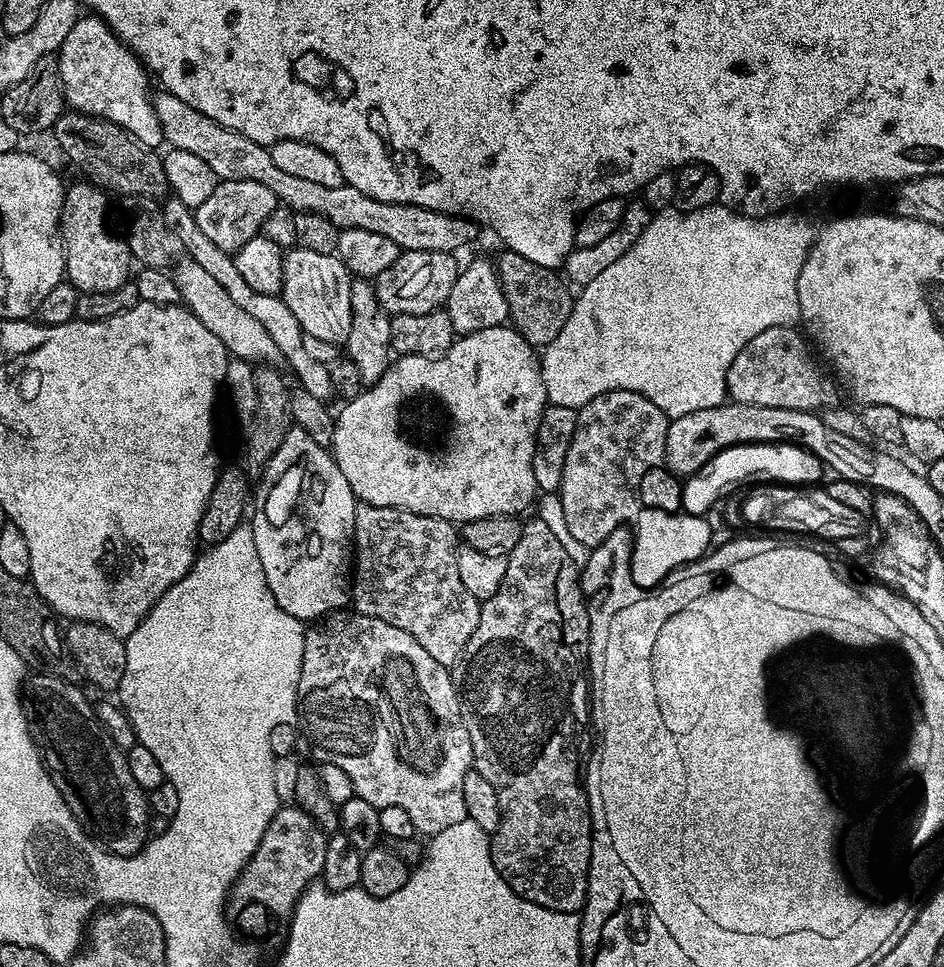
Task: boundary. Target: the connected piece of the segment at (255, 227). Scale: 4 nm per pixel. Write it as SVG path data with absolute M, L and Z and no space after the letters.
M222 180L216 189L202 202L202 206L195 208L196 221L202 234L214 242L222 251L235 254L235 252L250 242L250 238L261 235L266 218L278 207L274 190L261 186L259 182L246 182L245 180Z

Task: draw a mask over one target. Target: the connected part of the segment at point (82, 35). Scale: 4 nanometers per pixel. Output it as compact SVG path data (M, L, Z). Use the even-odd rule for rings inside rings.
M95 14L81 15L80 20L74 22L70 34L66 34L66 42L62 42L55 57L58 62L60 84L64 87L64 102L71 111L114 122L114 126L122 126L122 130L138 138L138 142L142 142L142 146L147 148L159 149L165 143L162 122L158 118L155 106L152 105L150 91L148 92L149 69L143 60L136 57L131 48L126 47L117 38L102 17Z

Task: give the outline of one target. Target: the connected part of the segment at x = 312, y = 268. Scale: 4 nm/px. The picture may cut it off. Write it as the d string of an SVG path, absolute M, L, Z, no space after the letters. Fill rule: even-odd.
M293 246L283 253L282 298L294 318L298 318L305 336L313 336L322 342L343 345L350 334L351 308L350 292L353 277L348 267L335 254L318 254Z

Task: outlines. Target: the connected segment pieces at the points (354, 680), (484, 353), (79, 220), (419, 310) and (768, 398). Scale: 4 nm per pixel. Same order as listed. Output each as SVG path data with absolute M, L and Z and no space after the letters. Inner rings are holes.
M341 610L330 612L327 616L315 621L305 631L304 649L302 650L302 674L296 691L296 711L299 723L304 723L302 736L308 739L312 752L317 756L317 761L338 766L350 777L352 790L366 802L370 802L378 809L386 806L399 806L410 814L417 833L431 838L446 826L454 826L454 822L462 822L468 819L466 814L466 802L462 798L462 778L466 778L468 772L473 771L472 747L470 746L470 734L466 734L464 719L460 713L460 696L456 693L456 687L452 681L451 671L445 665L434 662L422 646L406 630L398 630L398 626L390 626L390 622L382 622L382 618L367 616L355 610Z
M511 326L478 330L469 336L453 339L452 345L441 356L396 356L376 382L365 387L362 390L365 392L358 393L341 412L337 411L334 416L336 425L330 451L336 460L338 470L342 470L342 474L346 474L346 482L350 482L350 490L356 495L357 501L370 506L386 506L423 516L451 520L456 526L463 525L466 520L477 520L487 516L516 516L521 514L520 512L526 511L531 504L533 507L538 496L538 489L534 482L534 466L532 465L536 449L536 431L538 422L548 404L546 386L542 382L540 359L537 349L533 345L527 344L523 336ZM412 392L436 392L436 396L440 396L440 400L444 400L444 404L448 404L448 408L452 408L456 428L452 428L452 436L448 439L448 448L444 448L444 452L423 452L421 448L412 448L412 444L404 444L404 440L400 440L400 432L396 432L396 408L400 408L400 403L407 396L412 396Z
M80 178L77 184L69 183L64 190L64 201L60 207L60 235L64 237L64 275L67 283L73 284L79 292L105 292L106 290L118 290L118 286L129 283L130 272L128 276L128 267L134 264L132 259L132 251L128 248L127 239L121 238L120 240L116 236L111 236L108 233L108 224L104 219L108 216L108 199L110 199L109 193L105 189L100 188L99 185L89 182L87 179Z
M430 250L401 251L394 266L386 266L382 274L374 278L377 300L386 313L426 314L443 309L448 295L456 281L458 271L457 257L451 252L431 252Z
M792 326L778 327L749 338L728 371L727 395L731 403L813 414L823 413L837 403L837 381L820 369L821 361L812 357L809 341L796 330Z

